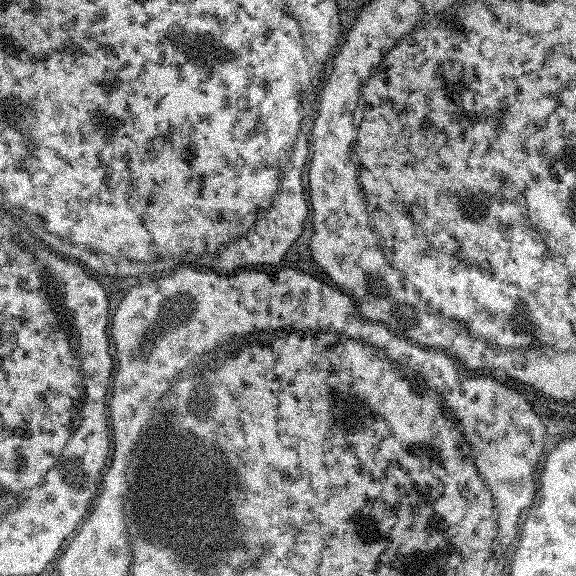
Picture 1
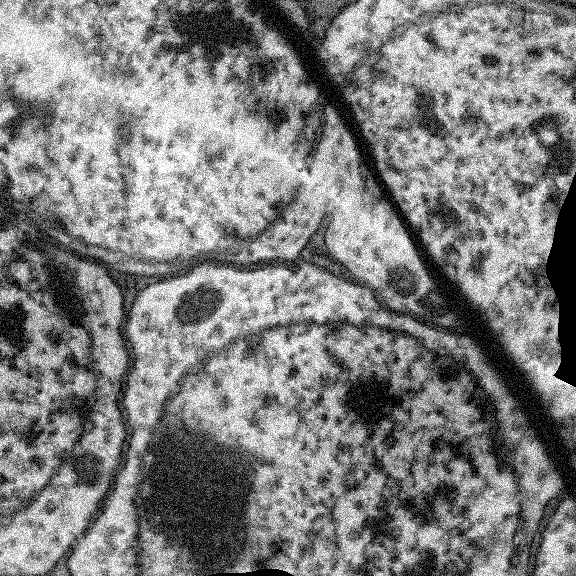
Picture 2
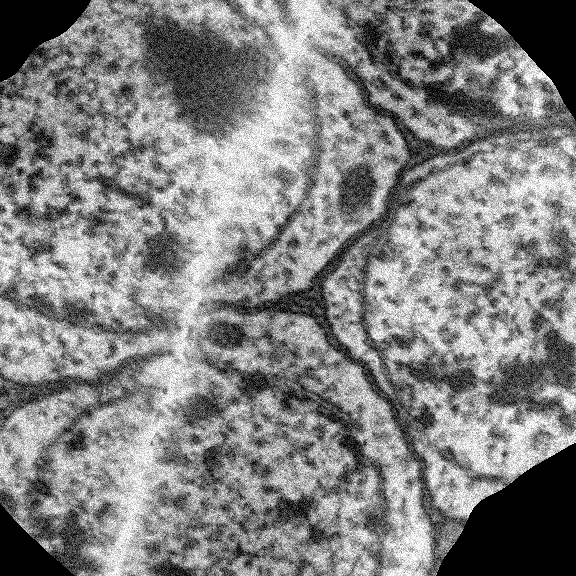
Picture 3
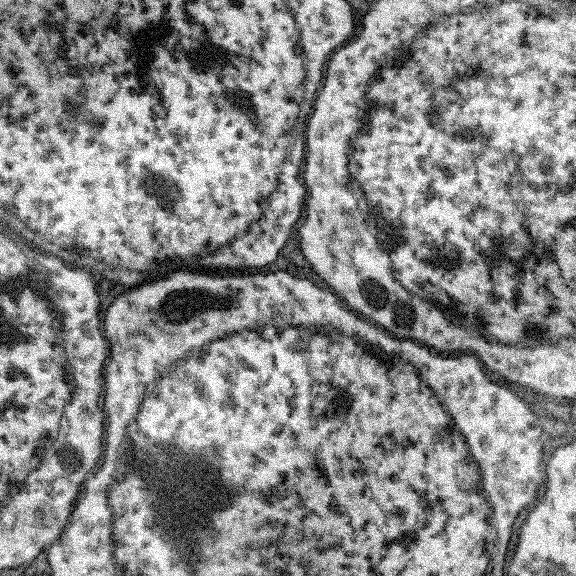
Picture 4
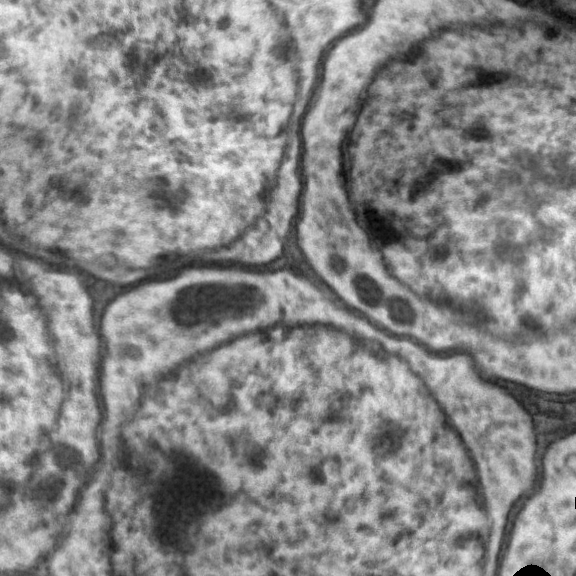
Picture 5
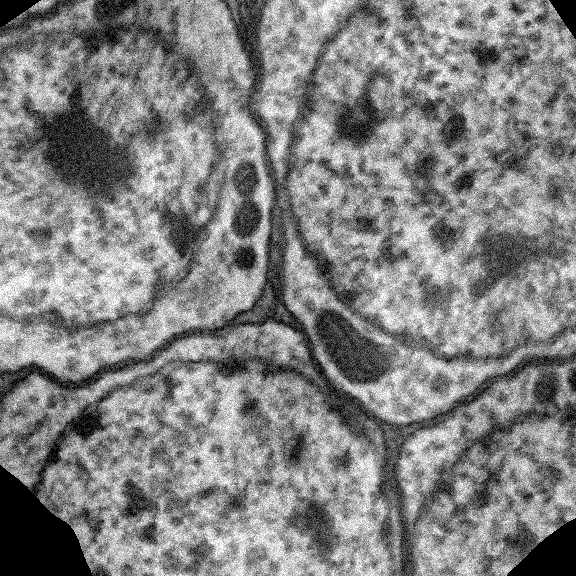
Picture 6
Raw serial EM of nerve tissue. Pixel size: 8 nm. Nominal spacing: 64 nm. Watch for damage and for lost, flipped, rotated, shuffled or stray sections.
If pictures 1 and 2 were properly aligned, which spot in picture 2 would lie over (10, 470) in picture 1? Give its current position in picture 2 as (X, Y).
(23, 471)

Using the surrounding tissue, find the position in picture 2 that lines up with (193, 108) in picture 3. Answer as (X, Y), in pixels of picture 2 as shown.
(236, 486)

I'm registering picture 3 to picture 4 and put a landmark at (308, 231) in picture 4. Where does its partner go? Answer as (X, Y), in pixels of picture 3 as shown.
(318, 331)

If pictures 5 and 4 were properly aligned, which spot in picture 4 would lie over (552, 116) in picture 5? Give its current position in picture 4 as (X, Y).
(537, 109)

